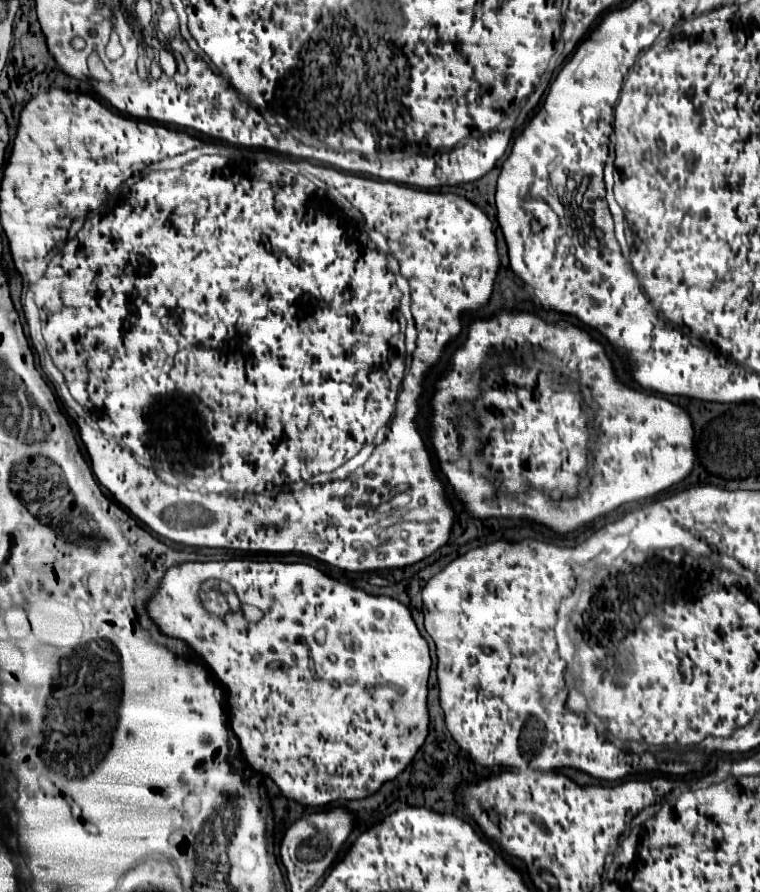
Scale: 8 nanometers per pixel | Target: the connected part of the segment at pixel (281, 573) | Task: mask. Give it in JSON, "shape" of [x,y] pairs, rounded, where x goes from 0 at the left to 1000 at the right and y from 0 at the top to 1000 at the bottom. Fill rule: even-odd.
{"shape":[[[254,629],[254,631],[241,631],[241,633],[228,633],[217,640],[212,647],[204,665],[199,672],[191,676],[193,689],[199,696],[207,701],[207,705],[220,712],[243,719],[264,739],[267,743],[280,752],[280,757],[288,761],[288,766],[299,775],[299,788],[301,788],[301,813],[314,828],[317,846],[322,849],[325,858],[338,864],[351,869],[354,873],[362,876],[367,882],[370,891],[378,896],[386,896],[396,902],[407,905],[428,905],[438,898],[454,896],[454,898],[467,898],[467,896],[480,896],[501,885],[507,876],[520,873],[525,867],[533,864],[533,860],[543,853],[546,844],[551,837],[559,833],[564,824],[564,795],[562,795],[562,761],[567,752],[567,734],[564,734],[564,721],[549,710],[549,701],[541,692],[541,685],[525,676],[517,669],[507,667],[486,667],[472,658],[464,658],[462,654],[451,654],[446,649],[433,647],[422,638],[404,633],[404,631],[367,631],[367,629]],[[278,647],[288,647],[291,651],[301,651],[317,672],[317,676],[336,678],[346,685],[343,696],[328,698],[320,687],[301,687],[296,692],[278,689],[262,674],[262,658]]]}

